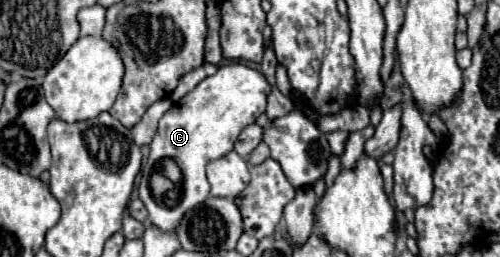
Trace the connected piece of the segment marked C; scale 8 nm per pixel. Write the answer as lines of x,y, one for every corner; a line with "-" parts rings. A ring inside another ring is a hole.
245,63
221,65
215,75
205,77
193,91
183,99
173,103
173,107
163,115
159,131
151,143
149,161
143,165
145,171
139,185
139,197
149,211
149,223
171,231
181,221
181,215
209,197
209,183
205,177
205,165
211,159
219,159
233,149
243,127
255,123
255,119
265,113
267,95
271,85
259,69
247,67
-
165,159
173,159
181,169
183,189
169,189
165,193
155,193
151,187
153,173
159,173

